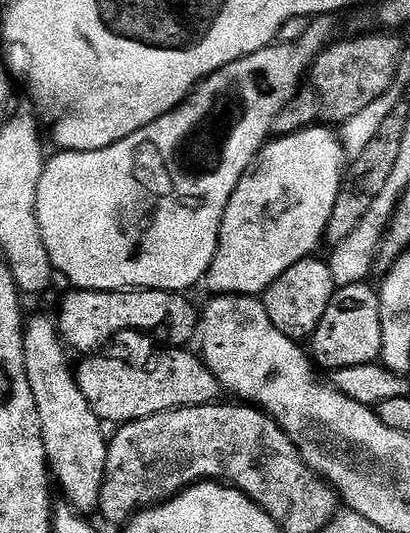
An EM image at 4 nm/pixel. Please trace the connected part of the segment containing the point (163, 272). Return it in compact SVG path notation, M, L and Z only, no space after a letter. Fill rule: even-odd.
M316 17L309 22L306 33L298 37L293 43L277 42L270 47L263 47L258 53L250 53L230 65L215 71L213 75L202 80L192 94L179 103L174 110L166 113L158 121L138 129L138 133L130 133L122 141L110 145L106 149L97 151L66 151L61 150L47 160L44 164L44 172L38 181L38 193L36 194L36 216L42 233L42 241L46 245L46 253L50 257L53 268L60 271L72 282L73 288L81 291L127 291L139 289L142 291L171 291L173 293L188 293L188 290L196 282L203 280L208 274L210 265L214 261L214 253L218 249L218 237L222 217L226 213L226 205L230 205L230 197L234 189L238 189L238 181L248 171L248 167L256 159L256 154L261 151L265 143L269 142L272 135L274 117L282 113L282 105L294 97L294 93L300 90L309 74L312 63L323 53L325 47L333 42L336 27L333 20L328 17Z

